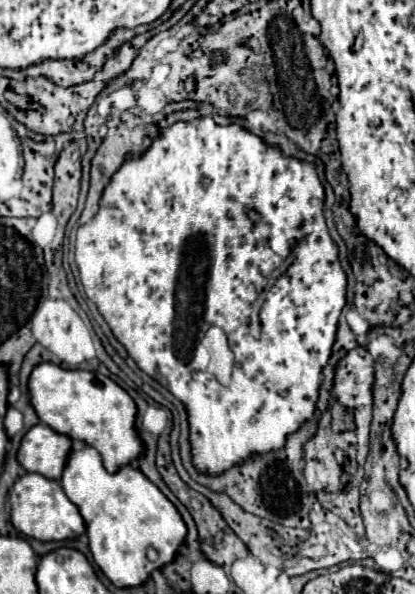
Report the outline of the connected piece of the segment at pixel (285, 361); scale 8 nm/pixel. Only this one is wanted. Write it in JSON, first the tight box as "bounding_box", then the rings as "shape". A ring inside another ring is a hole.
{"bounding_box":[75,118,347,472],"shape":[[[201,118],[193,122],[177,122],[171,128],[163,130],[149,150],[137,158],[137,160],[125,160],[123,168],[115,172],[111,178],[111,184],[103,190],[101,208],[95,214],[93,220],[89,220],[85,226],[77,230],[77,250],[75,250],[75,262],[79,266],[81,284],[85,288],[85,294],[89,300],[95,302],[107,324],[111,326],[115,338],[127,348],[129,356],[137,362],[137,366],[147,372],[151,378],[161,382],[173,396],[177,396],[185,406],[189,414],[189,426],[191,426],[191,452],[195,460],[195,468],[199,472],[223,472],[223,468],[231,468],[231,464],[241,464],[251,454],[259,452],[271,452],[275,448],[283,448],[287,434],[295,432],[305,420],[309,420],[315,412],[315,400],[319,394],[319,382],[321,382],[321,370],[327,364],[331,356],[331,346],[335,342],[337,334],[337,320],[345,306],[345,286],[347,276],[341,270],[341,264],[337,260],[337,246],[331,240],[325,218],[323,218],[323,202],[325,202],[325,190],[323,184],[317,178],[317,170],[311,164],[285,158],[277,148],[267,146],[259,136],[243,130],[237,124],[231,126],[217,126],[211,118]],[[209,176],[211,184],[203,186],[201,178]],[[287,256],[293,256],[291,264],[277,276],[277,280],[271,284],[271,288],[265,292],[265,302],[259,310],[259,338],[251,336],[251,314],[253,314],[253,302],[263,294],[271,274],[275,268],[279,268]],[[209,326],[219,326],[229,336],[231,348],[235,352],[235,366],[233,366],[233,380],[229,386],[221,386],[213,374],[207,374],[207,362],[209,352],[201,348],[201,338],[205,336]]]}

